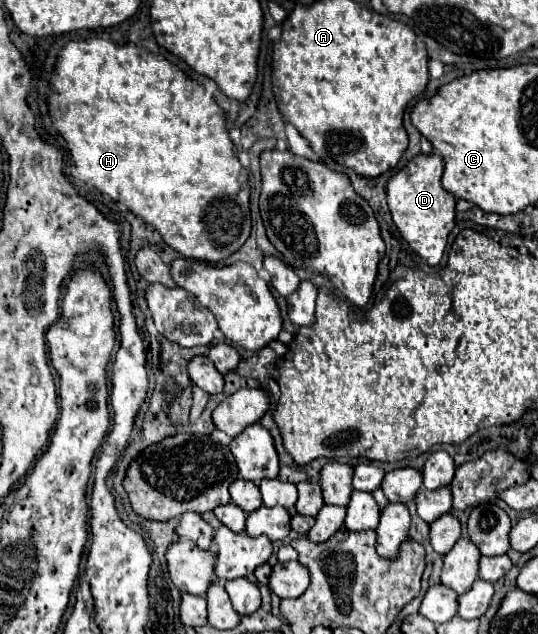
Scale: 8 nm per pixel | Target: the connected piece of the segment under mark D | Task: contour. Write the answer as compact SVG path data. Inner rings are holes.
M436 151L430 155L420 153L404 169L392 175L386 187L388 207L400 235L422 259L428 261L428 265L440 263L448 243L448 235L456 225L456 199L452 193L448 193L442 187L442 181L440 181L442 169L444 169L444 163L440 153Z

